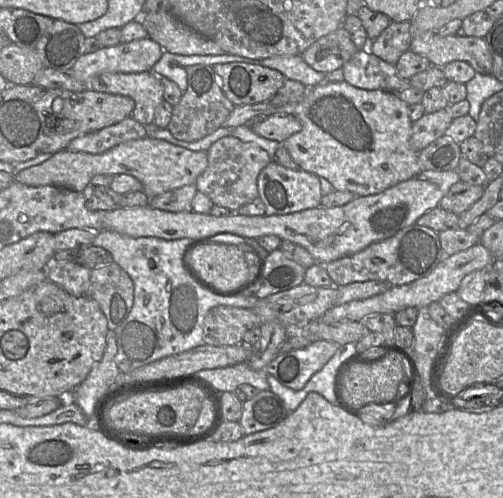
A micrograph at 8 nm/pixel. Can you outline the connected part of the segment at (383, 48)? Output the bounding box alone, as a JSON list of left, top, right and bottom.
[367,21,411,65]

